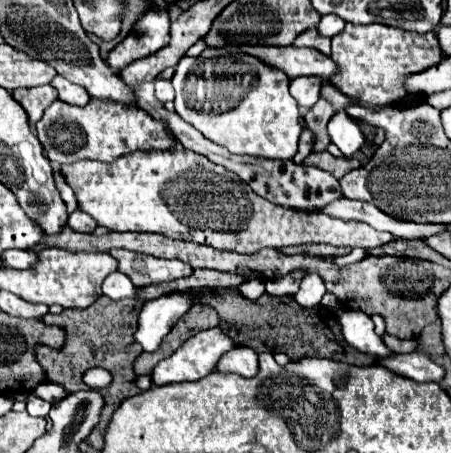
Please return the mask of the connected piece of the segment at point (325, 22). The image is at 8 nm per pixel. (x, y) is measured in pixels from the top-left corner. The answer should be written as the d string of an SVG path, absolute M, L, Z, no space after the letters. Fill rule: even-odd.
M324 15L320 19L320 23L316 25L316 29L322 37L334 37L336 33L340 33L344 29L344 21L336 15Z

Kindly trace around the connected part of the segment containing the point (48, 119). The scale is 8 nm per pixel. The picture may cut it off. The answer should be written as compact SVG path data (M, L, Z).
M90 99L86 107L68 105L62 101L54 101L46 111L44 117L36 123L36 135L42 147L48 153L50 161L56 163L76 163L82 159L98 159L98 161L116 161L122 155L134 151L150 151L150 149L170 149L176 145L164 131L160 121L152 119L148 113L124 107L114 101L100 101Z

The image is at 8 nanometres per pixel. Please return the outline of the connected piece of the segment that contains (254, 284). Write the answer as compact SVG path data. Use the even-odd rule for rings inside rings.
M252 279L252 281L246 281L246 283L242 283L240 287L240 293L244 295L244 297L248 297L248 299L258 299L260 295L264 295L264 281L260 281L260 279Z

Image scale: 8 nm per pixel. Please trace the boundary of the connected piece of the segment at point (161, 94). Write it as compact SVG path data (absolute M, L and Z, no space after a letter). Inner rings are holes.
M158 79L158 81L154 81L154 87L156 87L156 99L158 101L166 103L166 101L174 99L174 89L172 89L172 83L170 81Z

